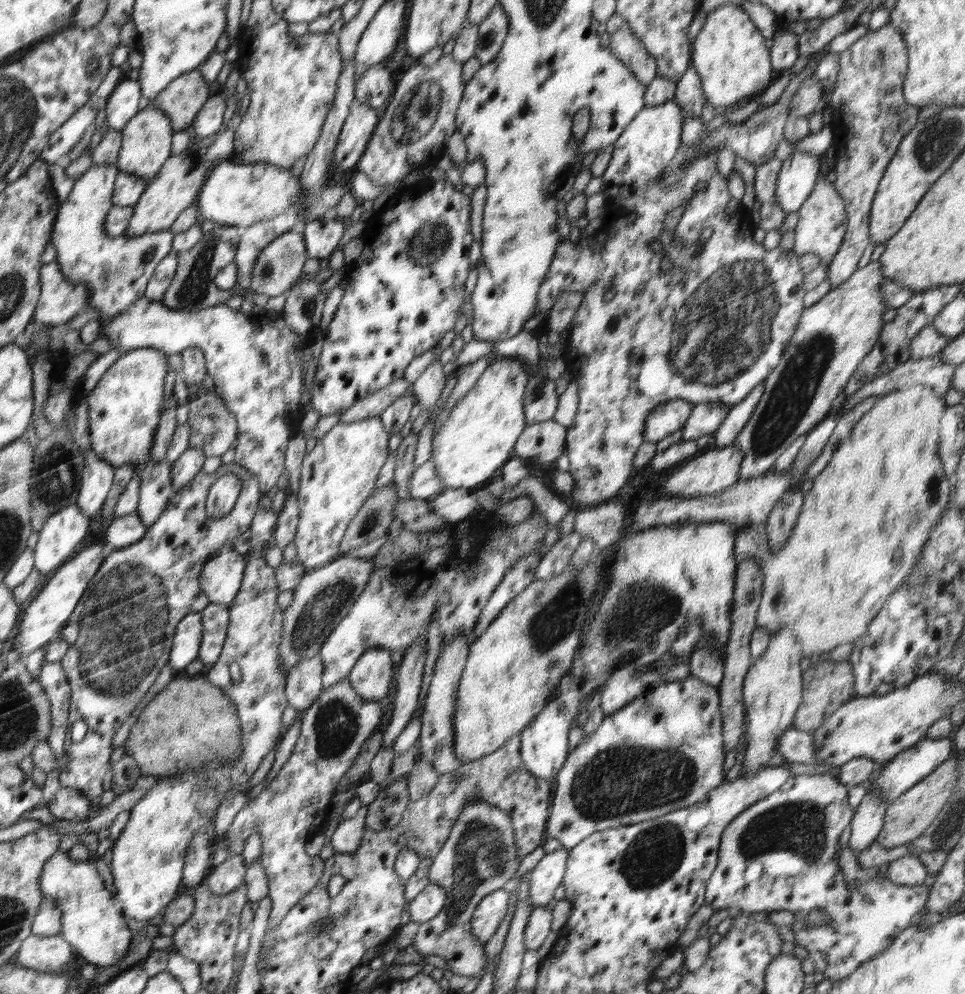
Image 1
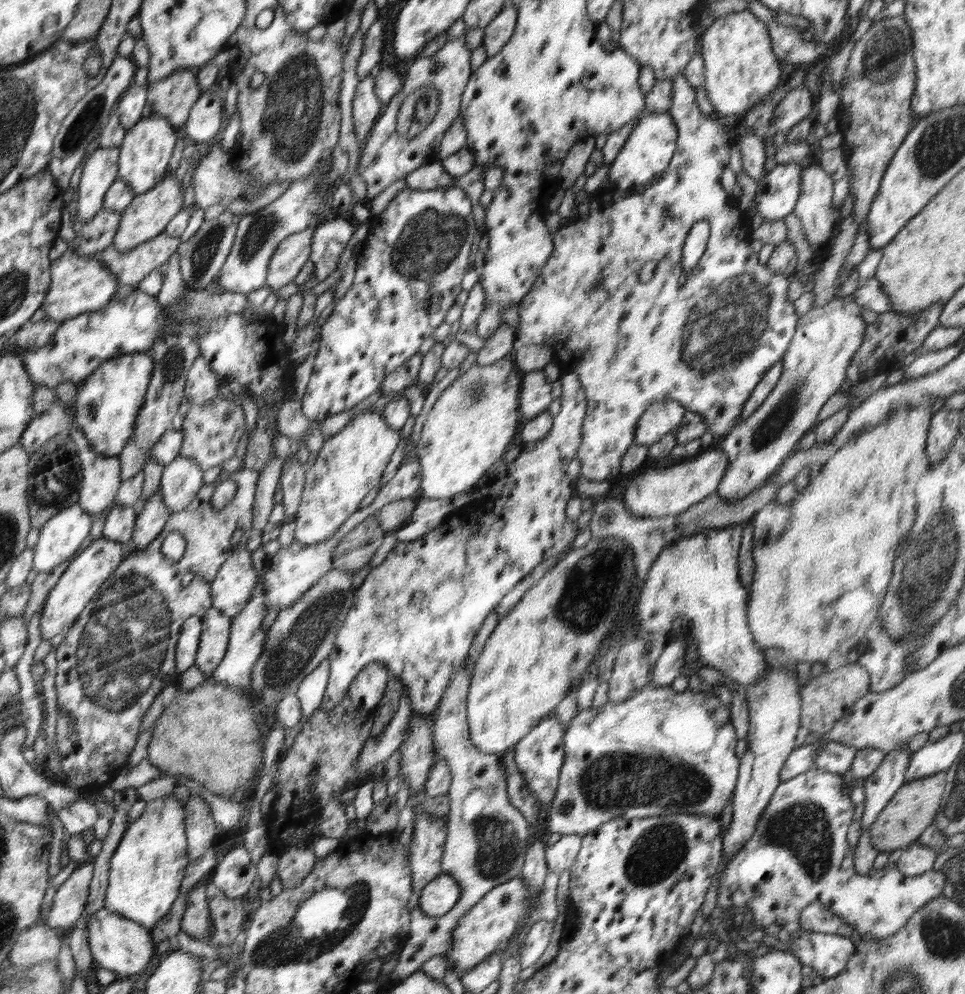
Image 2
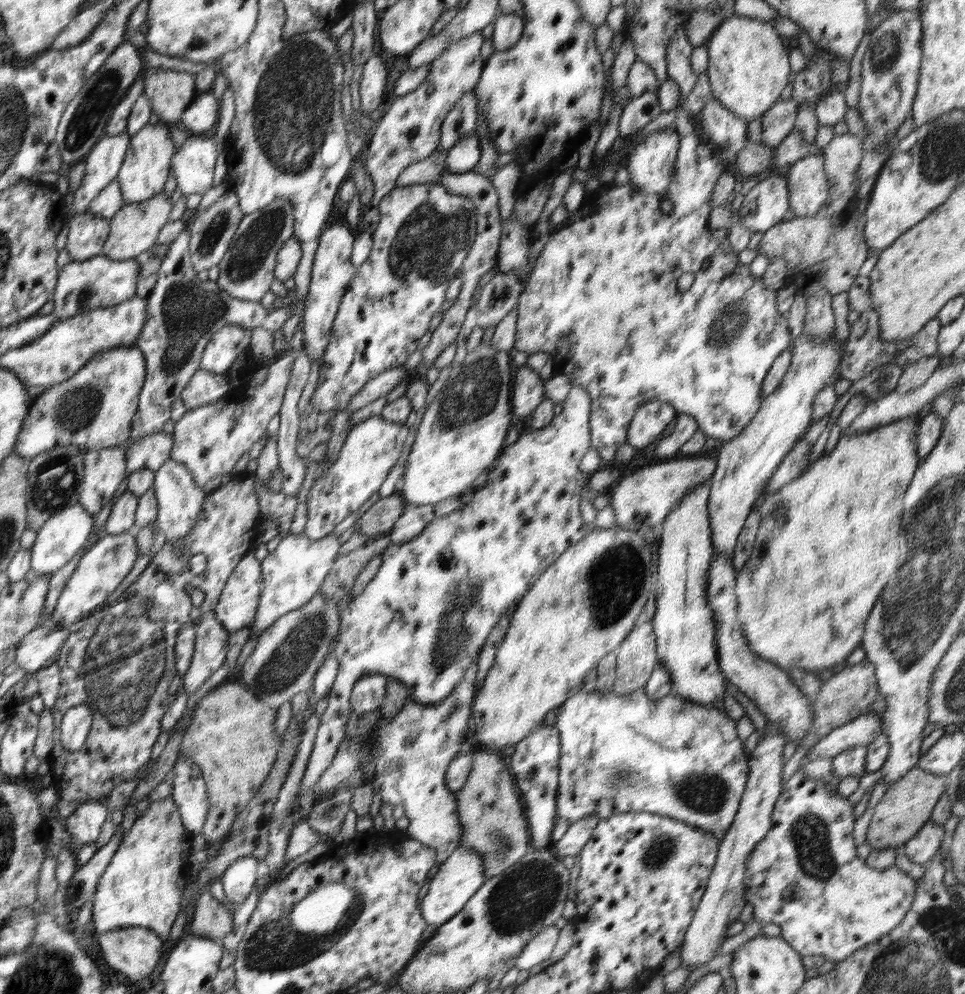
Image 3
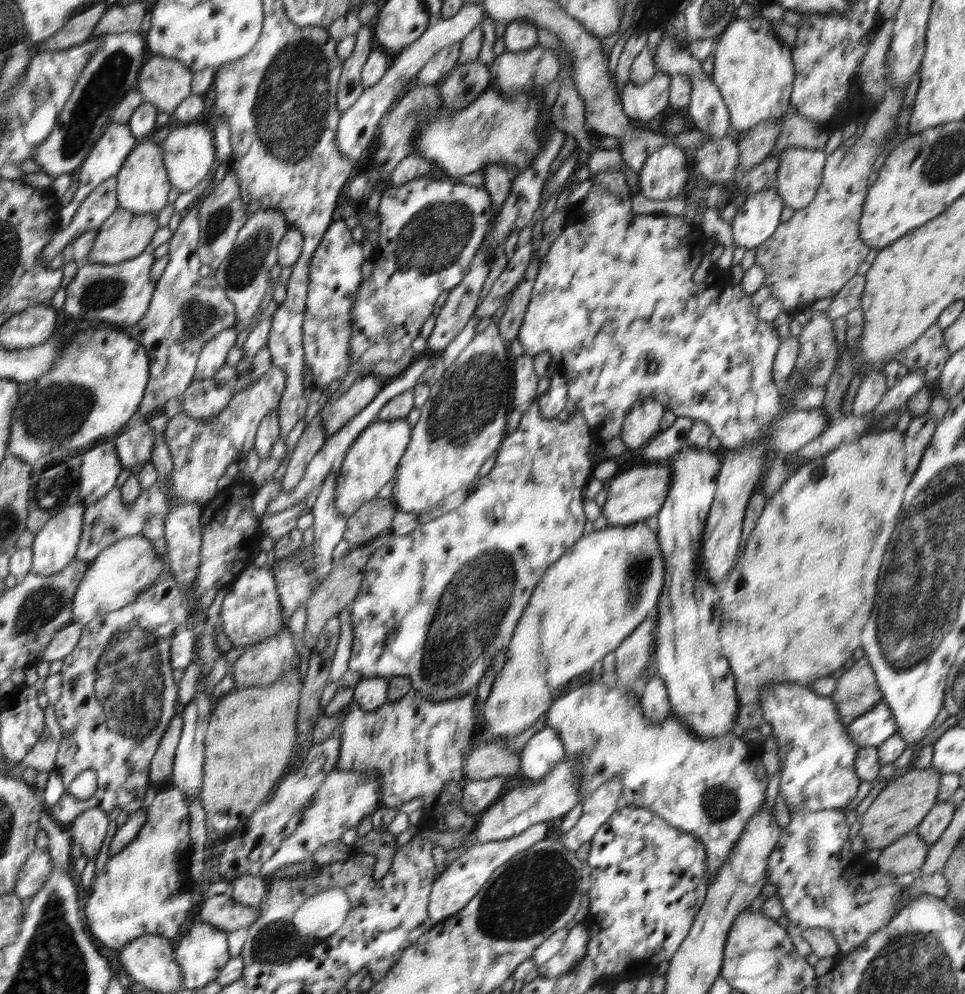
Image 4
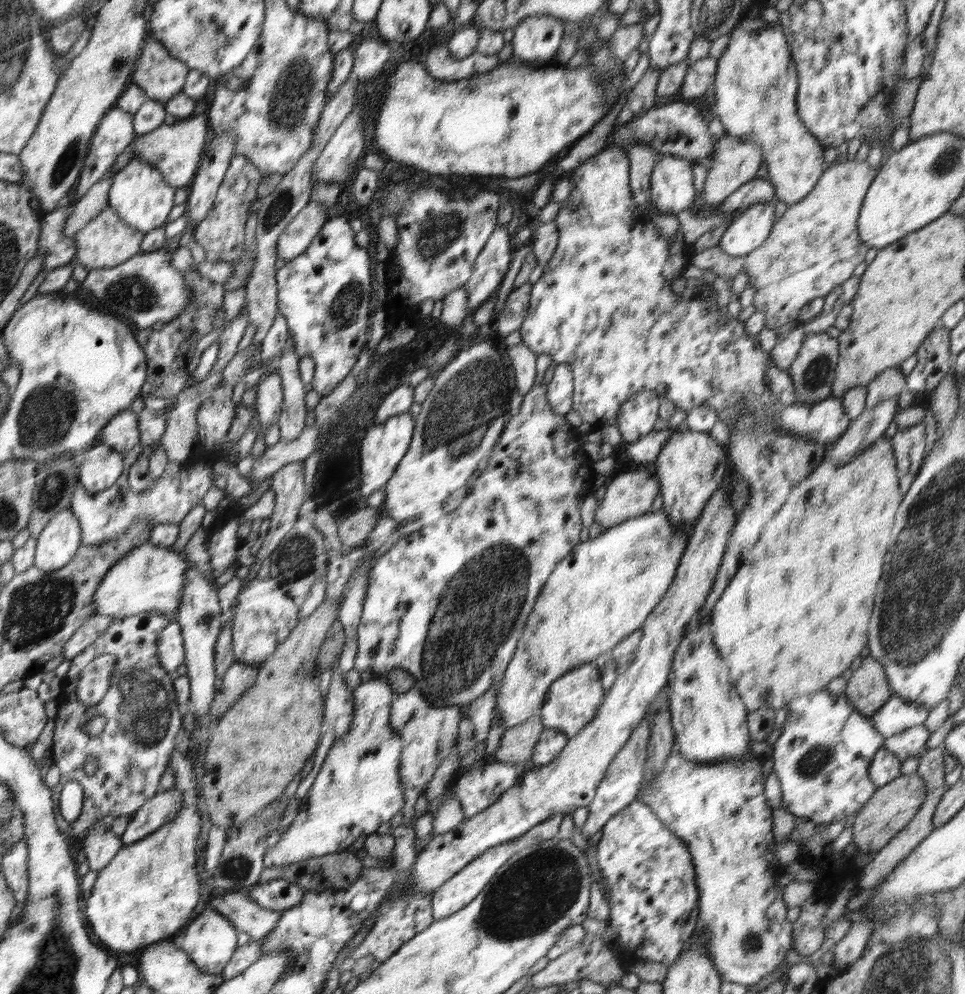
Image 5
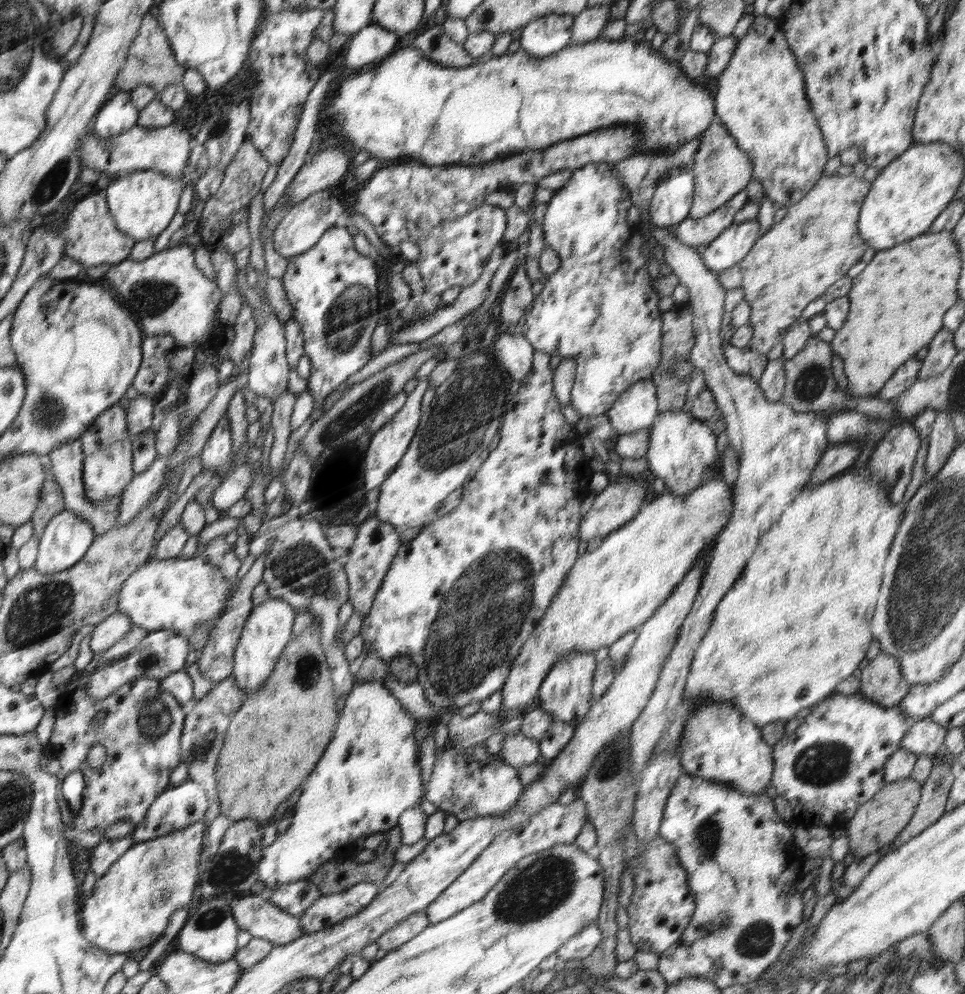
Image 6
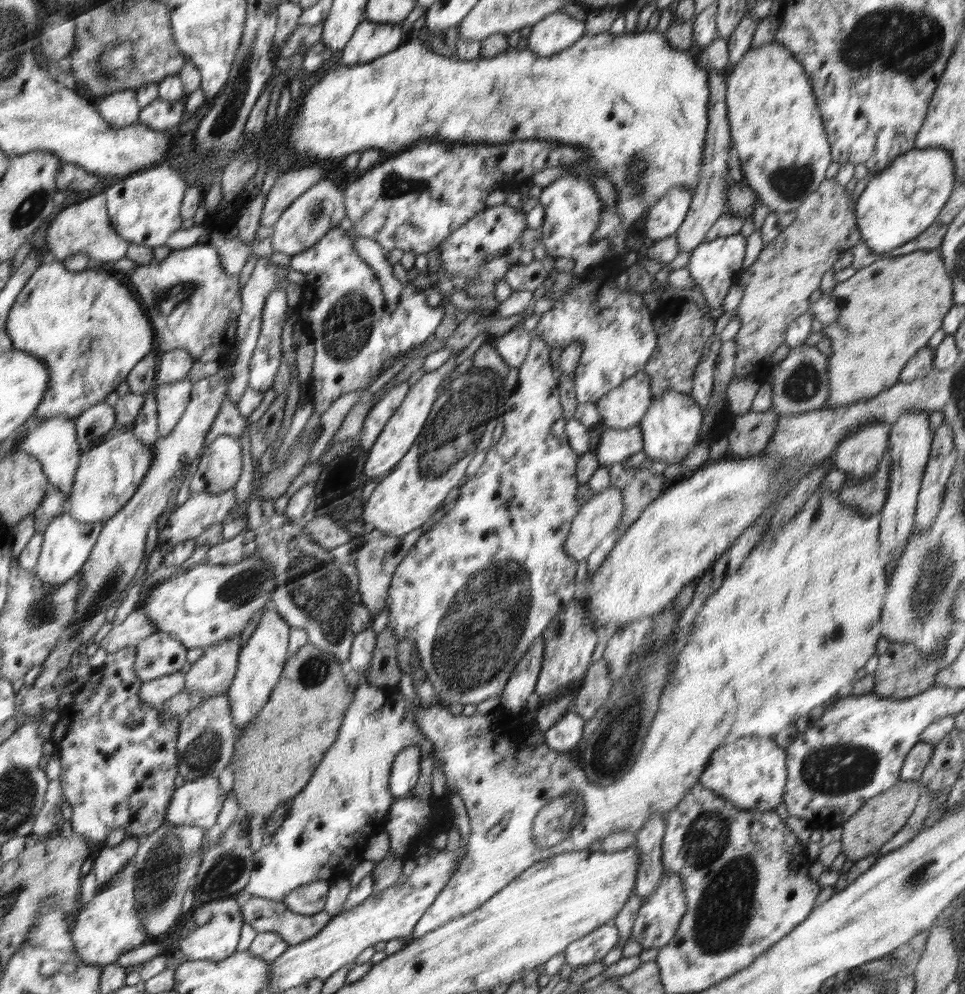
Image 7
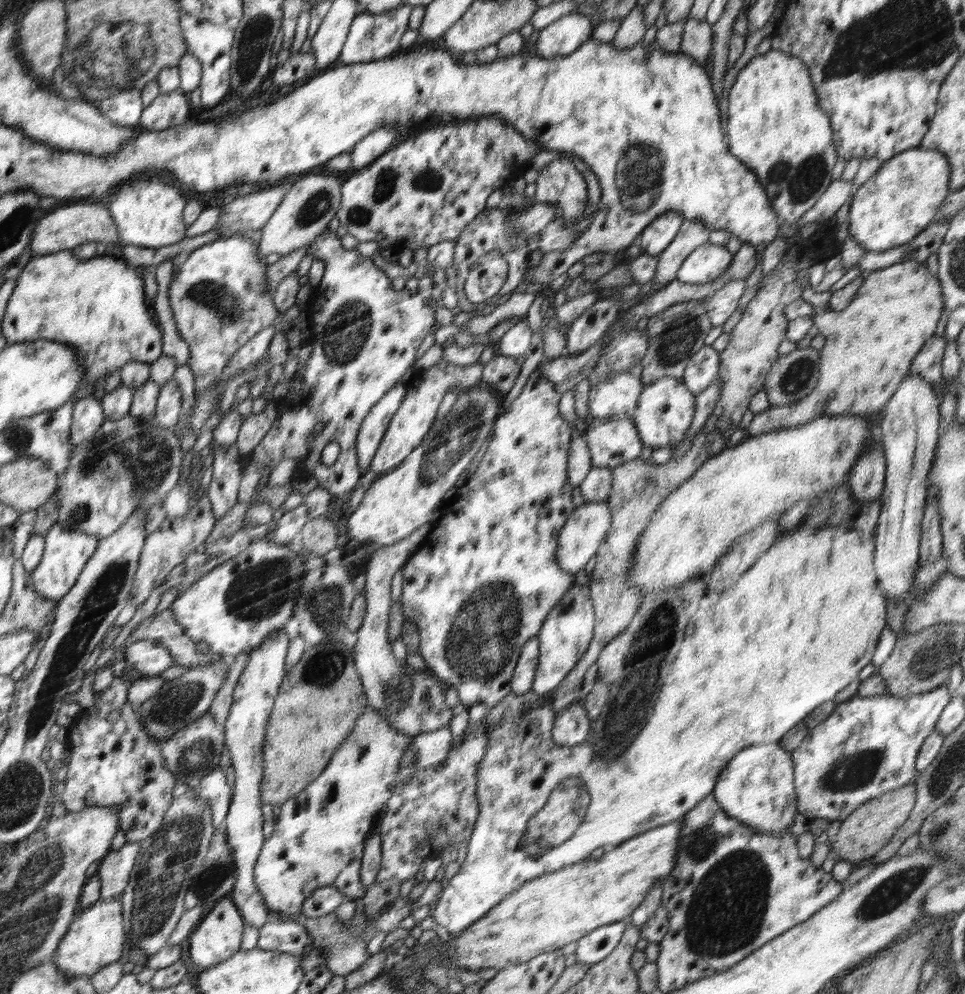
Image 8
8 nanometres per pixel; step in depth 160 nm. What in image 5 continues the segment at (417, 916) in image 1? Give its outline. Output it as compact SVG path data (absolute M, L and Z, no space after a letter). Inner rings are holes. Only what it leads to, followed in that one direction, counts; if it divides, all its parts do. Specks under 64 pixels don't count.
M558 813L544 820L541 824L536 824L529 832L518 838L497 844L497 846L488 848L483 854L480 854L475 860L472 860L463 870L457 872L450 879L446 880L439 889L431 894L431 909L433 920L442 920L452 913L458 912L469 902L472 902L482 892L482 889L488 884L488 881L495 875L506 862L516 855L516 852L524 851L526 848L535 844L550 840L556 837L559 832L562 819L566 814Z

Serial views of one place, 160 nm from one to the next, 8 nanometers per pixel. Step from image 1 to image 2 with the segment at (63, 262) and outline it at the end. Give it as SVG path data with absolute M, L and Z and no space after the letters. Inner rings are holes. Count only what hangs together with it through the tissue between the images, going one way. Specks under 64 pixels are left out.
M98 147L92 153L84 167L78 186L78 204L76 204L75 230L95 218L103 210L103 202L112 183L119 176L120 148ZM164 232L134 250L119 253L114 245L108 246L96 256L118 277L119 286L138 288L140 282L155 268L168 261L181 245L179 237Z

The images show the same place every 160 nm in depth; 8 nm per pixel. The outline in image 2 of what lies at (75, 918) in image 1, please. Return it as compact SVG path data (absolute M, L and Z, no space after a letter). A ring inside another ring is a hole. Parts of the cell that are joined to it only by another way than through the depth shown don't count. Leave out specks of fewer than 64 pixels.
M106 907L88 918L88 944L91 955L99 966L115 972L120 978L140 972L154 954L154 938L148 928L110 912Z

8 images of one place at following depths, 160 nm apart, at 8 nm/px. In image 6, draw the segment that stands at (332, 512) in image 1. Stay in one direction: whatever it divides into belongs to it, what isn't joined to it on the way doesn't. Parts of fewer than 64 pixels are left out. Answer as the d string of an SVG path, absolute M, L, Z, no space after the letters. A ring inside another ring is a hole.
M429 378L418 381L416 388L407 394L404 406L395 414L391 422L372 435L365 459L365 489L367 491L380 486L388 478L388 475L392 474L400 459L408 451L410 442L412 442L412 438L414 438L420 419L422 418L423 409L420 402L429 386Z

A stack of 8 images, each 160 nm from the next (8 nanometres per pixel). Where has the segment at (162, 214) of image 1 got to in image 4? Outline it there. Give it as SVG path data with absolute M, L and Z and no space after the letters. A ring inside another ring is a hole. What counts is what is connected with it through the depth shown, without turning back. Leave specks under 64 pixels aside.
M118 207L98 229L95 243L88 253L87 263L90 264L120 264L135 256L142 255L149 249L155 232L158 231L157 216L137 215L128 209Z

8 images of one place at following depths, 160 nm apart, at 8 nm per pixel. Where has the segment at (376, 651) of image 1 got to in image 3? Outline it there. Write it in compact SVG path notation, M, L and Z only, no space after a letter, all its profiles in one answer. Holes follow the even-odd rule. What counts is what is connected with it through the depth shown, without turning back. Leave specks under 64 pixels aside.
M366 675L354 684L350 696L351 710L356 713L378 710L387 696L386 688L386 675Z

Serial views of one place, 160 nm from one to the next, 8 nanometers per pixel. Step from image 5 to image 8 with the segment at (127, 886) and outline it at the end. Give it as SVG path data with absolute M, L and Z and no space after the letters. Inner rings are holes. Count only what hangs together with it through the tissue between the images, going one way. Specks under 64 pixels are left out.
M100 898L82 911L54 955L55 964L60 971L72 978L91 977L107 964L118 961L126 944L122 916L121 898L112 900Z

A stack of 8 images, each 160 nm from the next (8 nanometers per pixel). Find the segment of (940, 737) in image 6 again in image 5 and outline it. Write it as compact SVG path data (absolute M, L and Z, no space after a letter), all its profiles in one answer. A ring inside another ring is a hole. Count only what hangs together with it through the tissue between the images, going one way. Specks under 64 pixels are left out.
M924 724L916 725L888 737L883 747L901 761L907 758L919 758L928 751L926 741L930 738L930 734Z

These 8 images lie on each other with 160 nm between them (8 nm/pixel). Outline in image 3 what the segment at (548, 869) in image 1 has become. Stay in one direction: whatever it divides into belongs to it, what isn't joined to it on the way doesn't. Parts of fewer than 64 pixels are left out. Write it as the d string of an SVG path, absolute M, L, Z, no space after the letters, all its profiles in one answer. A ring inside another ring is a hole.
M590 815L570 825L562 838L551 844L556 848L556 857L563 860L567 856L574 857L578 855L584 849L588 840L590 840L594 828L600 822L596 815Z

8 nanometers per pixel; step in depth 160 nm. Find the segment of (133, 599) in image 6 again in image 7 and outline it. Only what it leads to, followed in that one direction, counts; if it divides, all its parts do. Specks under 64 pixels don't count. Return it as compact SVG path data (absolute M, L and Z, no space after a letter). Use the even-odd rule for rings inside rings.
M255 554L230 565L201 562L187 571L174 568L168 578L145 596L141 609L158 631L174 636L187 648L205 648L224 639L239 638L251 618L261 618L271 607L270 598L278 586L275 569L268 560Z

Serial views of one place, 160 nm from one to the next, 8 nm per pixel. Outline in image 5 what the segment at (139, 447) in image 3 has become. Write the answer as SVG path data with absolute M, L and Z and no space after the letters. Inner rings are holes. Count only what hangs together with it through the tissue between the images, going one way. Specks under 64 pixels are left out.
M131 409L119 412L119 414L111 420L110 423L101 431L96 444L109 446L112 450L116 450L128 455L139 441L139 416Z

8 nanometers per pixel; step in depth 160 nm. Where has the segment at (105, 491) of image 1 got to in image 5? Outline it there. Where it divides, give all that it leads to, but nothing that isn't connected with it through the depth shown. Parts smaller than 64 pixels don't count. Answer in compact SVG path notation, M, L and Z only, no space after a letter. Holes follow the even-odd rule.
M96 444L84 454L83 463L79 465L79 469L79 483L82 485L82 489L92 494L102 492L110 488L118 480L120 474L124 472L124 456L109 446Z

